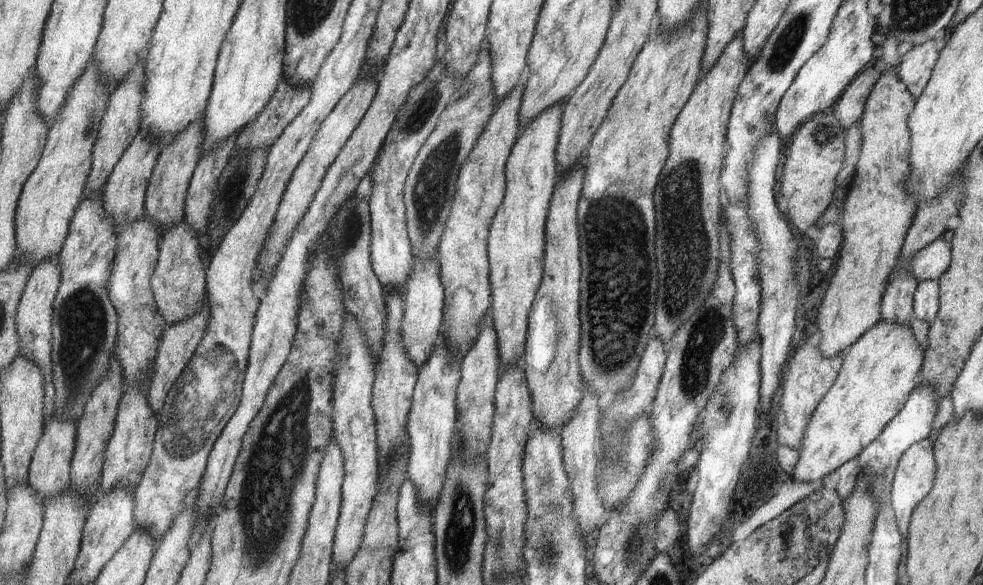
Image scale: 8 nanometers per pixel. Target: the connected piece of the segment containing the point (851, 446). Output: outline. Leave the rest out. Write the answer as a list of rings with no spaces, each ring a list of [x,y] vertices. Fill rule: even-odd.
[[[877,321],[868,328],[842,354],[837,376],[829,390],[823,395],[806,424],[798,459],[790,474],[797,482],[811,482],[820,479],[841,466],[843,462],[855,458],[887,426],[887,423],[905,404],[909,393],[915,388],[913,378],[919,372],[922,363],[922,350],[907,324]]]

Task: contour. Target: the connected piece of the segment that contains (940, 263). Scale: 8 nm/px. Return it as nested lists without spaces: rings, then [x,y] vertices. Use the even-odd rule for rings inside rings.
[[[943,238],[935,239],[917,251],[909,261],[908,269],[916,282],[933,279],[936,281],[950,263],[950,243]]]

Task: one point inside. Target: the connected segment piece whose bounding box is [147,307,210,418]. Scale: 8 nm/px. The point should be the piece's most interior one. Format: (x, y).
(178, 344)

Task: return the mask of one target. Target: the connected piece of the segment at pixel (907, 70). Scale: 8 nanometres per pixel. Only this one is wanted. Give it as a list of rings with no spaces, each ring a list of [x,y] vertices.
[[[941,34],[911,47],[911,50],[901,56],[896,75],[913,99],[918,98],[927,84],[930,72],[944,44],[945,35]]]

